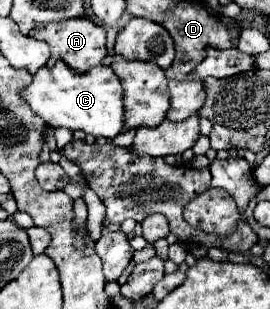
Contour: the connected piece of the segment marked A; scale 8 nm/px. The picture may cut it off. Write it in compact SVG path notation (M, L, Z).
M73 17L67 21L55 21L55 23L47 23L45 27L33 29L31 31L33 37L43 39L49 49L51 49L51 59L47 61L49 67L53 67L53 63L57 59L63 59L71 69L85 73L89 67L101 65L103 57L107 55L107 47L105 47L105 29L91 17Z

